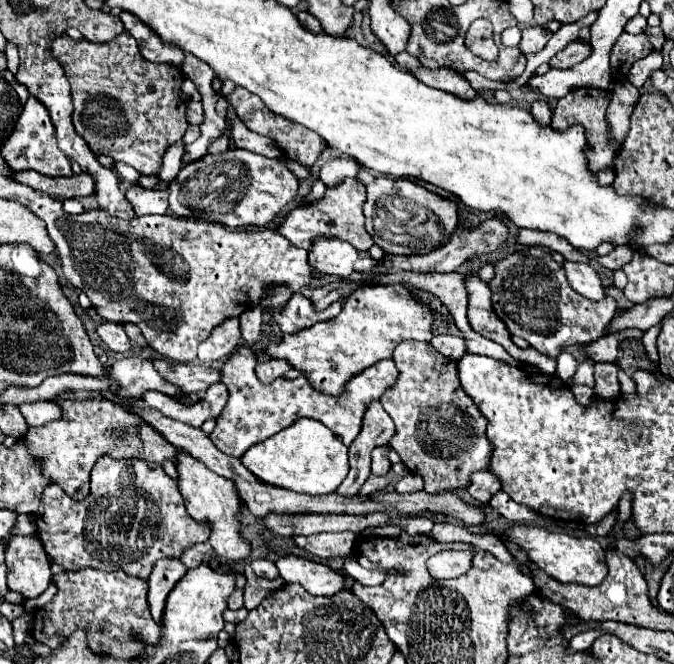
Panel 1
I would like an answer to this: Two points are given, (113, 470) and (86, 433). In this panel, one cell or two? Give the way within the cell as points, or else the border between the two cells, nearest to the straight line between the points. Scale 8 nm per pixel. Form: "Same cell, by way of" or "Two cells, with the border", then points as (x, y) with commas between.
Two cells, with the border (85, 498), (90, 494), (91, 470), (94, 468), (95, 462), (104, 455), (117, 458), (117, 460), (138, 458), (153, 467)

